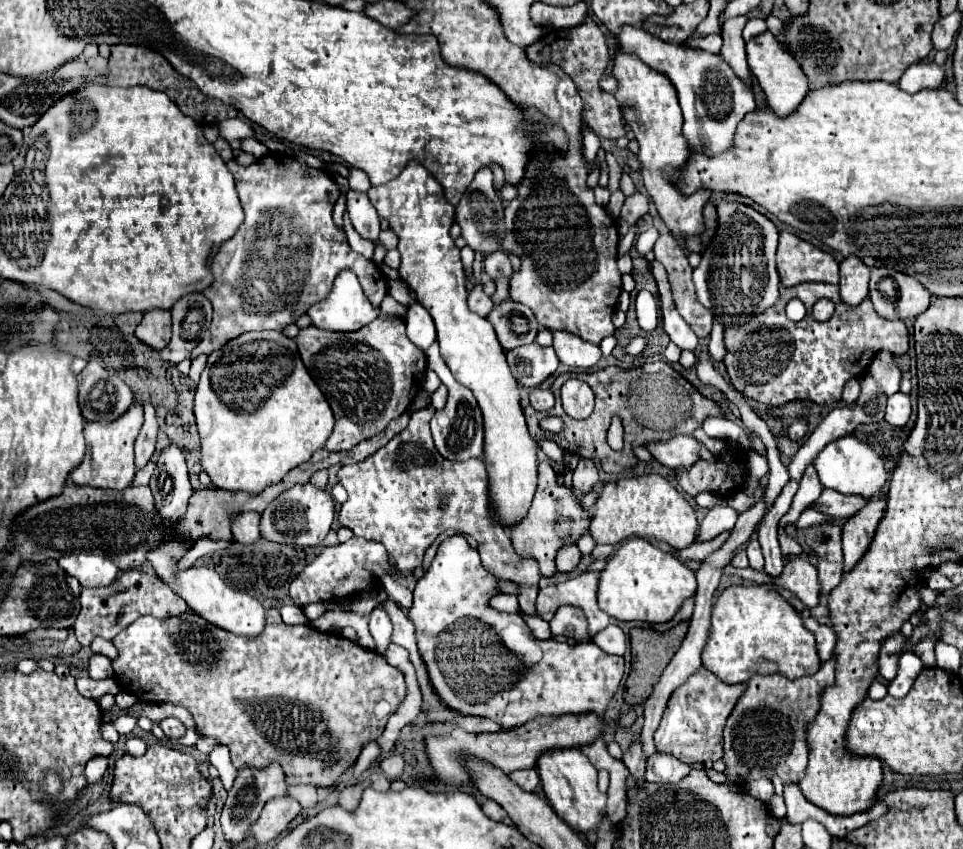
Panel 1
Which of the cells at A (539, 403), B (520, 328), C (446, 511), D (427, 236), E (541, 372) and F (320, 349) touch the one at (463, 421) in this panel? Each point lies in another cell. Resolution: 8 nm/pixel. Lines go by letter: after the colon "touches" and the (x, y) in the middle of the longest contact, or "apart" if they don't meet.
A: apart
B: apart
C: touches (439, 451)
D: touches (469, 390)
E: apart
F: touches (426, 360)

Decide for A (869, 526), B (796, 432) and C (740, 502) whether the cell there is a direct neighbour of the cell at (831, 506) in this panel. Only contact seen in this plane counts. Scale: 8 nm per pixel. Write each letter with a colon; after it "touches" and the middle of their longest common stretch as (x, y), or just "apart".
A: touches (860, 508)
B: apart
C: apart

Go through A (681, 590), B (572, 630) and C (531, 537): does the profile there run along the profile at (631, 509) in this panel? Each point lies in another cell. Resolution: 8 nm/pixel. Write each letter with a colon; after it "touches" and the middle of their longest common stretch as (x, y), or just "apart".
A: touches (634, 535)
B: apart
C: touches (589, 523)

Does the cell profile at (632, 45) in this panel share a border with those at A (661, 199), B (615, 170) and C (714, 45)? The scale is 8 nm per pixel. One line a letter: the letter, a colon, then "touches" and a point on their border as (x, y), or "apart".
A: touches (673, 88)
B: apart
C: touches (705, 50)

